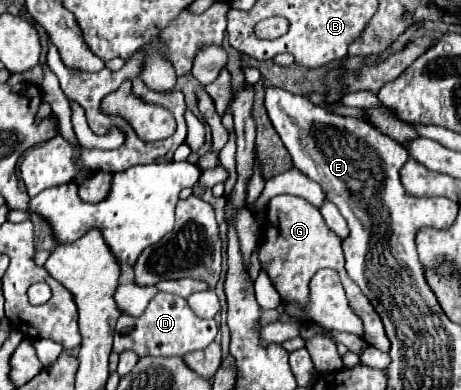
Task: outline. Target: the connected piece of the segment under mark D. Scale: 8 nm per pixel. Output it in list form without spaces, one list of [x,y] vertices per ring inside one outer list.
[[[159,292],[145,312],[137,318],[121,314],[115,330],[115,350],[135,350],[139,356],[183,356],[187,352],[203,350],[217,338],[219,326],[215,320],[205,320],[193,314],[187,306],[187,300],[175,294]]]

